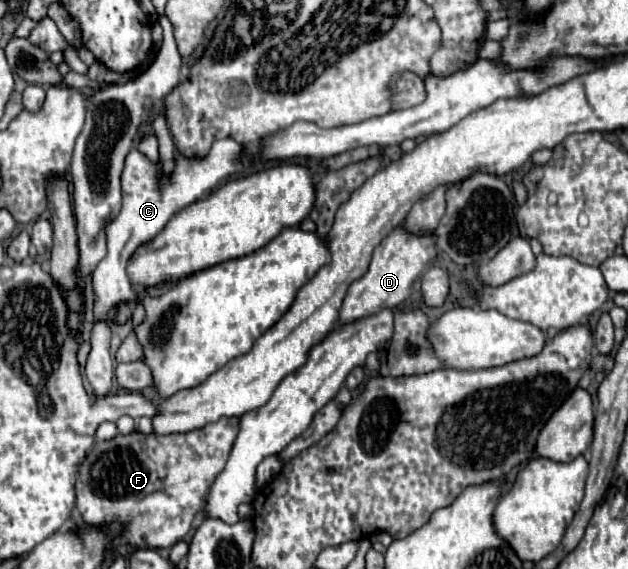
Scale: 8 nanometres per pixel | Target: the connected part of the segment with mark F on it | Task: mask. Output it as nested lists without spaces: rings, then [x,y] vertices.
[[[221,419],[219,423],[209,423],[203,429],[195,429],[189,433],[175,435],[117,435],[111,441],[97,441],[87,455],[85,463],[81,463],[79,479],[77,479],[77,509],[83,515],[83,521],[89,525],[107,525],[113,521],[123,523],[123,535],[113,541],[113,545],[131,543],[139,549],[165,549],[181,541],[193,517],[205,507],[209,487],[215,477],[223,471],[221,465],[229,459],[233,441],[237,433],[237,419]]]

